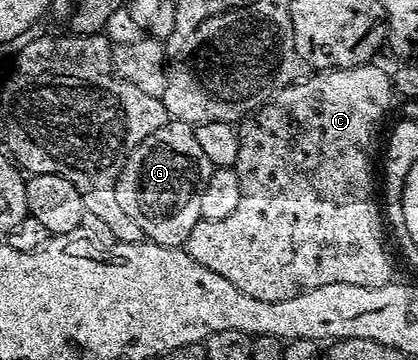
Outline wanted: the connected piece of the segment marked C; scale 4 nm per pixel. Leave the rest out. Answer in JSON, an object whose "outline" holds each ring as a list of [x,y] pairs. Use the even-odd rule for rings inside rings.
{"outline":[[[376,62],[350,66],[349,68],[325,68],[313,71],[312,76],[300,80],[297,84],[288,84],[272,101],[261,103],[239,125],[238,156],[234,165],[238,174],[238,206],[226,218],[217,220],[199,220],[190,230],[186,250],[206,270],[214,270],[214,274],[222,274],[226,282],[234,282],[242,294],[250,294],[250,298],[262,298],[262,302],[282,302],[286,298],[294,298],[306,290],[314,290],[314,286],[330,286],[330,282],[350,282],[350,286],[382,286],[393,283],[392,260],[388,257],[386,240],[386,224],[382,219],[382,208],[378,203],[378,184],[372,181],[372,147],[376,144],[376,135],[380,132],[380,123],[394,101],[394,89],[391,75],[376,65]]]}

